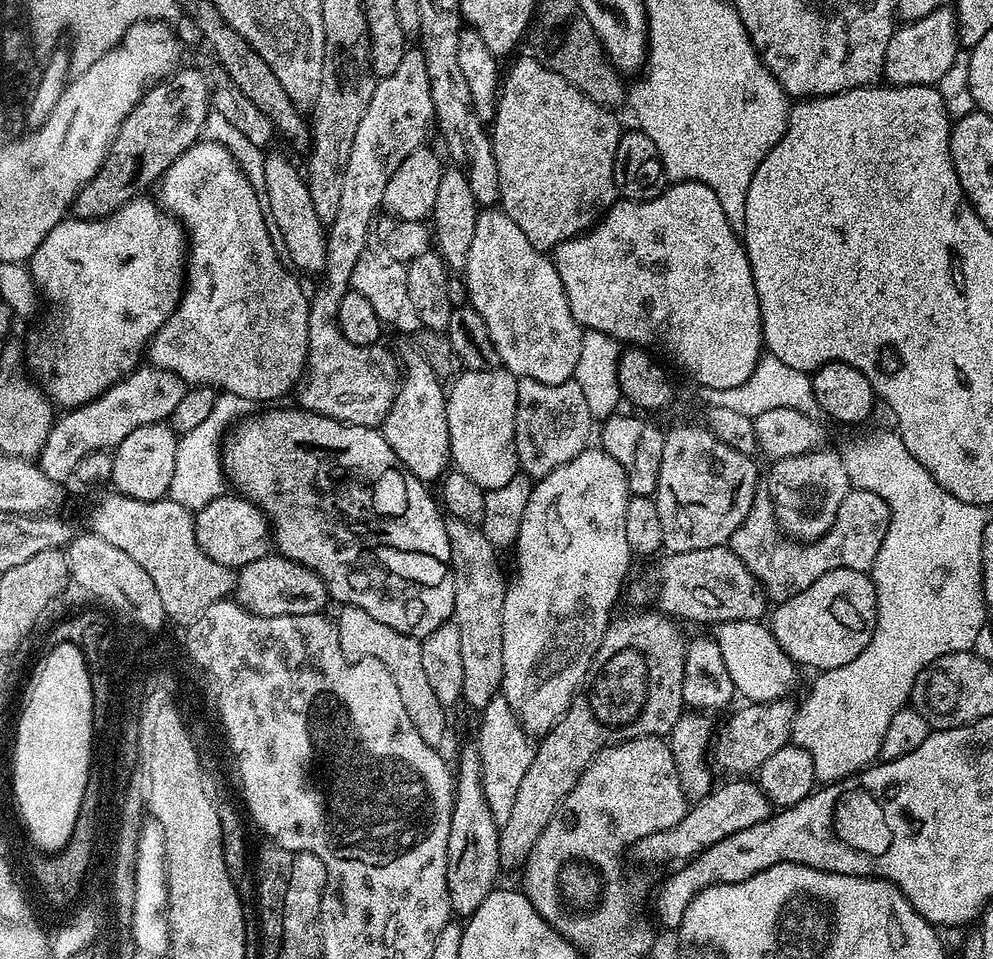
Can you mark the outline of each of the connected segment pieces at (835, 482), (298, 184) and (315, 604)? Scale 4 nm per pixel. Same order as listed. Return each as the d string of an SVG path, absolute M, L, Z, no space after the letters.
M824 451L807 452L775 461L771 465L772 473L766 481L768 493L772 496L776 520L789 536L801 542L817 540L819 536L826 535L830 526L834 526L834 518L838 518L838 506L842 506L842 498L846 498L846 494L850 491L850 481L846 474L843 455L839 451Z
M269 151L265 160L265 186L262 193L266 201L266 212L271 223L282 232L283 241L294 258L297 269L323 273L326 262L328 238L326 226L314 211L314 202L310 202L308 181L280 152Z
M269 554L250 562L235 573L234 599L259 616L305 616L321 614L330 604L328 588L317 572L279 554Z

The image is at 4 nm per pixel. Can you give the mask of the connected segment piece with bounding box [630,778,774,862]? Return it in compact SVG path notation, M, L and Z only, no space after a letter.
M732 778L719 788L713 787L711 792L700 801L693 803L683 818L662 832L655 832L632 845L630 854L644 862L687 862L700 852L705 852L714 842L722 842L722 838L730 838L730 834L738 834L738 830L746 830L746 826L754 826L766 817L773 815L774 805L767 794L761 790L759 783L748 778Z

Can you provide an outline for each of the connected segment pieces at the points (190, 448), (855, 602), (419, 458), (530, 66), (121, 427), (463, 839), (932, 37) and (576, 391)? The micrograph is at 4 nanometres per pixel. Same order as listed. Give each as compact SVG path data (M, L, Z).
M221 391L210 410L210 415L196 429L190 430L190 434L177 439L174 474L170 477L167 499L178 502L178 506L183 508L195 510L206 506L206 502L214 502L214 498L225 495L226 477L222 463L222 441L229 429L249 411L247 408L250 408L249 401L232 392Z
M830 570L818 578L818 582L813 582L811 586L806 586L802 594L794 594L794 598L781 600L771 609L770 627L778 646L782 646L785 654L791 658L793 664L815 670L825 668L837 668L846 666L846 662L854 662L862 650L870 642L874 634L876 625L876 587L872 584L871 575L868 572L858 570Z
M408 346L404 356L402 352L402 360L402 379L396 389L392 409L384 419L382 431L390 450L398 454L410 474L425 482L436 479L439 481L449 471L452 454L450 430L447 426L446 388L440 385L443 384L441 377L436 375L426 358L422 358L415 347Z
M535 55L532 56L524 56L521 60L514 61L512 69L509 72L507 69L496 101L496 114L490 121L494 162L498 166L498 186L500 187L498 204L514 222L514 226L518 226L518 230L522 230L522 234L526 234L530 246L541 250L555 250L562 242L572 240L580 233L588 231L613 204L617 203L618 193L614 182L614 158L622 135L622 127L620 128L619 122L612 117L615 115L609 109L602 107L601 104L594 102L590 98L586 98L586 94L582 94L573 84L566 82L566 78L562 78L562 74L547 68L543 59L537 58Z
M155 366L137 367L123 376L117 384L111 384L98 398L81 408L73 408L63 413L64 417L53 423L46 444L42 446L38 463L50 478L67 481L75 473L79 460L91 452L114 450L138 426L150 426L167 421L169 414L182 402L186 385L181 376L175 376L170 370Z
M475 743L468 745L460 752L460 770L454 776L454 795L452 813L450 814L450 838L446 842L446 886L450 894L450 906L457 917L467 918L482 906L485 898L497 887L496 875L502 872L498 858L499 827L494 822L494 814L490 814L490 806L486 806L486 794L482 790L482 770L480 754Z
M951 7L936 9L926 17L901 23L886 46L883 79L898 88L915 84L939 85L939 80L956 64L956 48L956 17Z
M518 379L517 414L514 422L514 442L517 446L519 471L538 481L550 470L558 470L570 458L589 447L594 436L594 419L586 397L574 379L564 384L547 384L537 380Z

